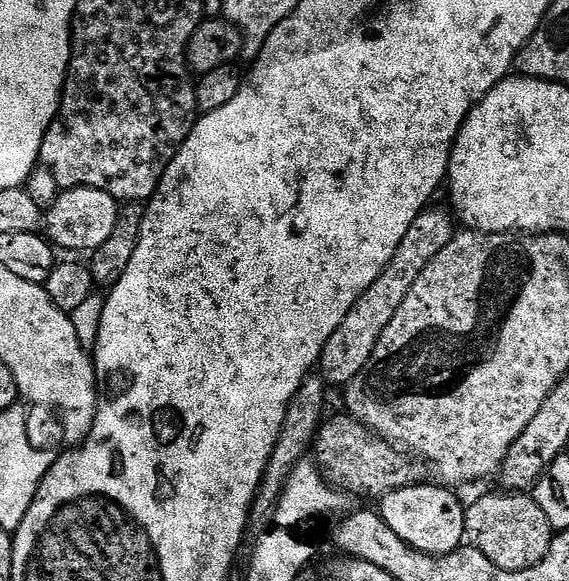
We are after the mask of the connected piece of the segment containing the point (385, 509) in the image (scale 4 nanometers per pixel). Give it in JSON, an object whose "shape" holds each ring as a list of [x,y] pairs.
{"shape":[[[409,483],[405,489],[394,489],[379,501],[379,516],[389,524],[391,531],[395,531],[395,535],[399,535],[399,539],[407,542],[412,549],[430,555],[453,552],[462,544],[465,536],[466,506],[457,502],[457,497],[453,494],[456,492],[452,488],[440,488]]]}

